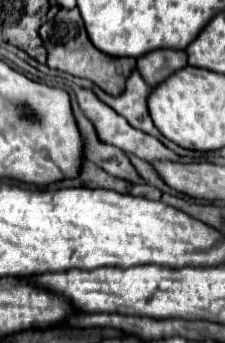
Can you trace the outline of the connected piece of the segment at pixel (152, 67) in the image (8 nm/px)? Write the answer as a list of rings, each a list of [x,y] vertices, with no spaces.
[[[156,49],[138,59],[138,71],[152,87],[186,65],[186,53],[178,49]]]

